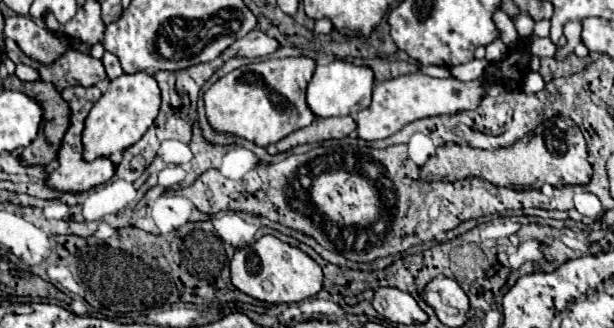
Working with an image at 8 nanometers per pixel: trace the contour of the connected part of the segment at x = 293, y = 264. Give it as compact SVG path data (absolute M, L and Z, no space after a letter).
M264 234L250 248L236 250L230 262L230 276L232 284L240 292L272 304L300 302L304 298L314 296L322 290L322 278L324 278L322 268L306 252L278 240L272 234Z

